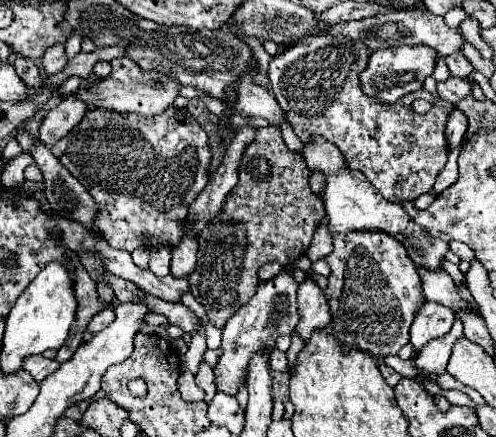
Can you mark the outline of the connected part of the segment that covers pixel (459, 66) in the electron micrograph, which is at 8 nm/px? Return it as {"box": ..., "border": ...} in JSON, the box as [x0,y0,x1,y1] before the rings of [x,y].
{"box":[445,52,473,78],"border":[[[455,52],[455,54],[447,56],[447,58],[445,58],[445,62],[447,62],[447,66],[449,66],[449,72],[451,72],[451,76],[467,78],[467,76],[473,72],[473,68],[471,68],[471,62],[469,62],[469,60],[463,56],[463,52]]]}

